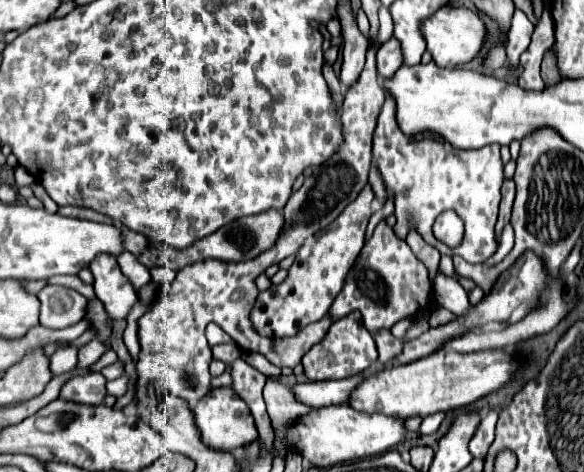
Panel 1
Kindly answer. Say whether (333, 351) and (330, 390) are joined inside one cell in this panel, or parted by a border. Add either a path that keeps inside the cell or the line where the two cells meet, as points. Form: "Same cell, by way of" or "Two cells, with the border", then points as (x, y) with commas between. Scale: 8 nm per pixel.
Two cells, with the border (304, 379), (307, 381), (326, 381), (335, 379), (343, 380), (346, 378), (354, 377), (355, 375), (361, 374), (362, 372), (372, 370)

